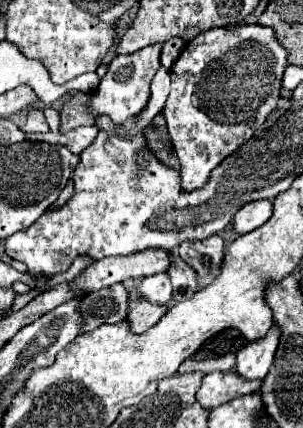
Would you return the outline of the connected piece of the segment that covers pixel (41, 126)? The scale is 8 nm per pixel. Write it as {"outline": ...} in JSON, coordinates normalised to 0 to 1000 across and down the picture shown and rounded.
{"outline":[[[129,255],[96,259],[96,269],[89,269],[89,287],[83,287],[76,306],[83,306],[83,311],[155,311],[162,297],[155,297],[155,283],[149,283],[142,259],[129,259]]]}

